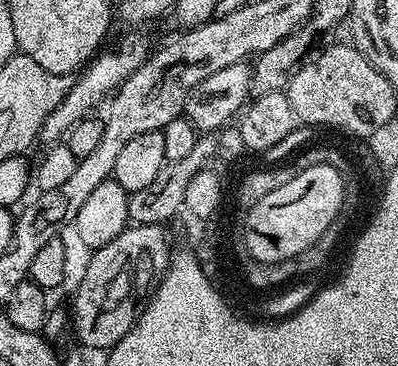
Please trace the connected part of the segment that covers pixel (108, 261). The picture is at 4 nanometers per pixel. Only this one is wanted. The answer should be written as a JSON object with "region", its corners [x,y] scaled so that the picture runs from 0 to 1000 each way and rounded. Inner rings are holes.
{"region":[[[394,609],[322,615],[291,650],[271,658],[271,669],[244,678],[229,694],[236,699],[216,719],[216,743],[196,773],[196,798],[186,806],[186,839],[181,836],[181,904],[186,899],[211,945],[259,954],[289,948],[312,910],[322,910],[322,899],[332,899],[332,888],[347,880],[397,765],[417,749],[417,628],[415,617]]]}

